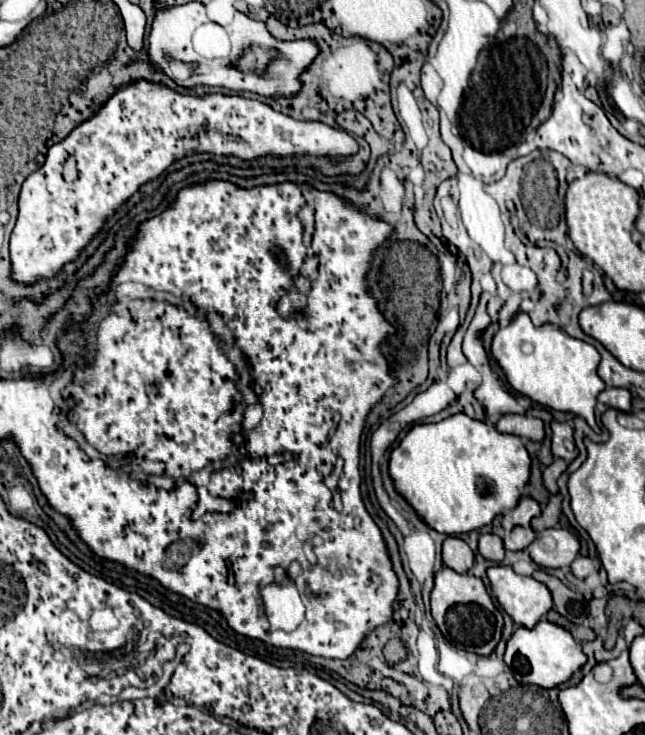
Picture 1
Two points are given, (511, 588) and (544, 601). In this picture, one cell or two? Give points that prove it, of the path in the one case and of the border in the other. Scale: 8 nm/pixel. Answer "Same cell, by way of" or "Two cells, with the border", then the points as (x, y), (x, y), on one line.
Same cell, by way of (527, 593)

